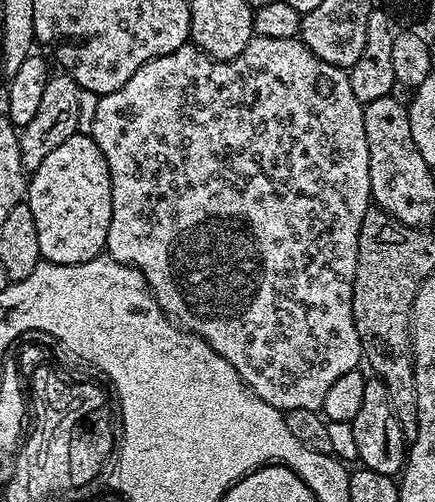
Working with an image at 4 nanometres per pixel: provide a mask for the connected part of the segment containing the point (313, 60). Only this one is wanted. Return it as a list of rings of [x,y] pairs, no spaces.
[[[256,35],[238,57],[217,63],[195,45],[185,45],[152,59],[122,89],[99,96],[94,113],[92,140],[102,149],[112,182],[112,212],[107,254],[120,263],[129,263],[146,277],[148,288],[164,314],[173,323],[202,337],[226,357],[247,387],[262,401],[285,412],[310,409],[319,412],[330,385],[342,373],[357,370],[362,363],[358,329],[354,329],[352,290],[358,261],[358,233],[362,217],[370,210],[370,153],[366,145],[364,107],[350,89],[348,71],[322,61],[299,38],[279,39]]]

